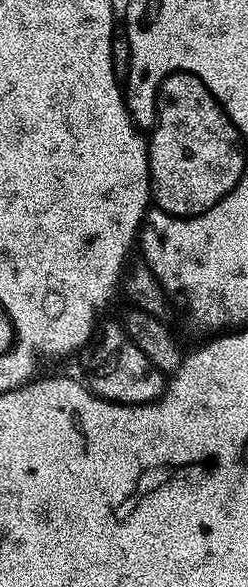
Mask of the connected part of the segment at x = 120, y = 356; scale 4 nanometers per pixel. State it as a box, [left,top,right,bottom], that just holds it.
[85,327,165,404]

